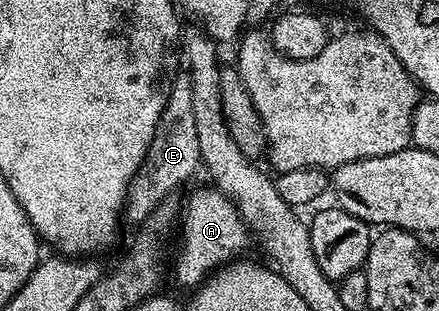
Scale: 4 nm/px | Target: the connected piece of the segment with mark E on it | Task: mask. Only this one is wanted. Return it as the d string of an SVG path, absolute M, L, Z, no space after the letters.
M181 73L167 88L162 115L156 121L156 131L148 140L148 152L128 186L123 214L128 215L130 222L143 224L152 210L171 196L168 194L175 187L182 186L201 167L198 128L194 126L194 89L191 78Z

